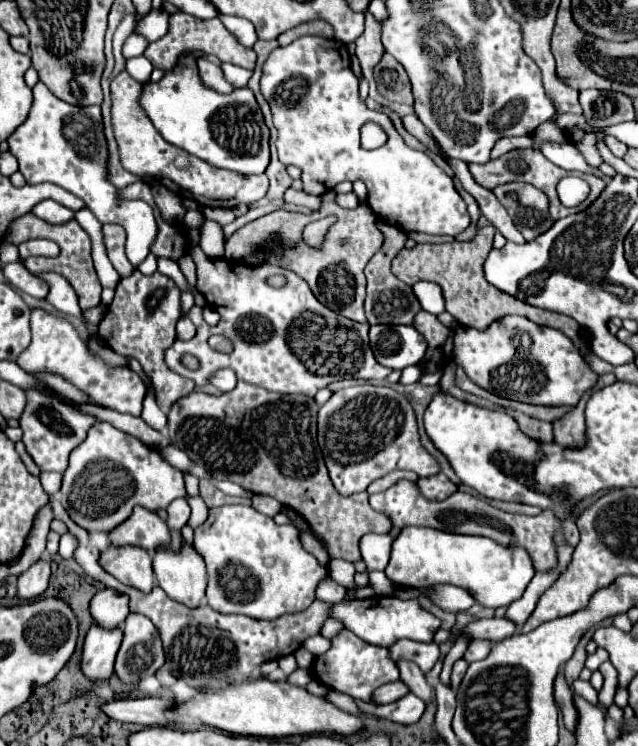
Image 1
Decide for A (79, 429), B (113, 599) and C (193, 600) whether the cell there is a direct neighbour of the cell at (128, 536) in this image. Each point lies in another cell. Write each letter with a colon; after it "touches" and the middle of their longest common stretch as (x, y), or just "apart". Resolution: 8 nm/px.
A: apart
B: apart
C: touches (159, 546)

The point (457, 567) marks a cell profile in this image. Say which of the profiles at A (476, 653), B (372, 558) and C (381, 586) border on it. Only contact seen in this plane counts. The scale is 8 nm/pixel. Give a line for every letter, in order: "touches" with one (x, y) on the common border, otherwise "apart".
A: apart
B: touches (389, 554)
C: touches (389, 578)

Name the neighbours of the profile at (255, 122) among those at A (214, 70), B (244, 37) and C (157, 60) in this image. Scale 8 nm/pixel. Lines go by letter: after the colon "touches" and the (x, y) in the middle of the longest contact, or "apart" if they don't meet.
A: touches (202, 79)
B: apart
C: touches (177, 58)

